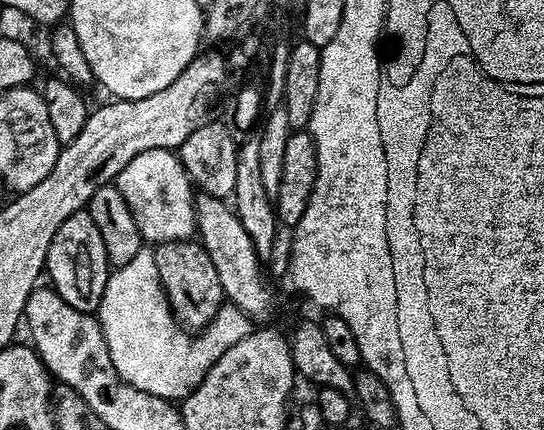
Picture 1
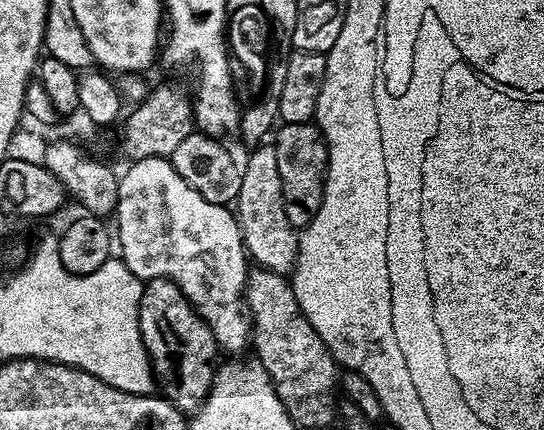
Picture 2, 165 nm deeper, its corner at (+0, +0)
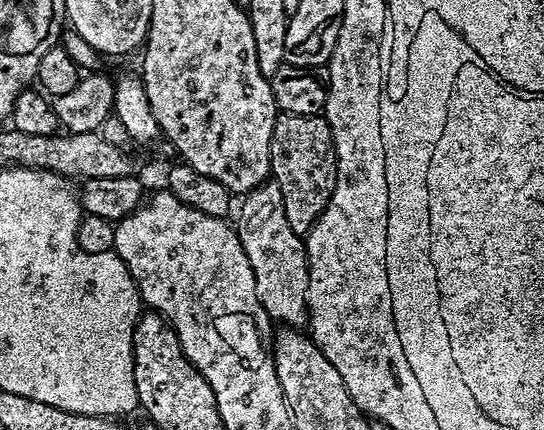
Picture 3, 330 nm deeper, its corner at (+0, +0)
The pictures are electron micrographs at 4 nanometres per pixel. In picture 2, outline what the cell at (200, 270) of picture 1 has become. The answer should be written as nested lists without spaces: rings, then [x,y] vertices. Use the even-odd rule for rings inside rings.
[[[154,278],[145,283],[140,303],[140,333],[152,361],[159,395],[185,414],[198,409],[216,377],[218,345],[210,326],[206,326],[174,282]]]

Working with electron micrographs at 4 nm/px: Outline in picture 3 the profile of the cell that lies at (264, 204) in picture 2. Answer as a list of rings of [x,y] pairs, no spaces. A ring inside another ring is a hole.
[[[265,182],[247,193],[239,201],[240,224],[235,225],[240,235],[242,250],[246,250],[246,258],[250,258],[250,266],[254,270],[254,286],[258,290],[258,298],[266,310],[268,319],[280,326],[300,326],[308,319],[308,250],[305,241],[294,230],[290,230],[290,222],[286,222],[286,206],[282,202],[282,190],[274,182]]]

